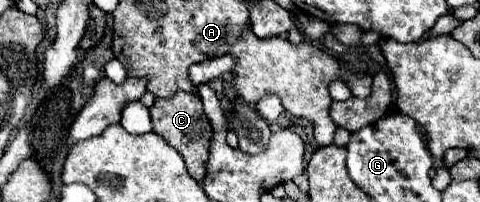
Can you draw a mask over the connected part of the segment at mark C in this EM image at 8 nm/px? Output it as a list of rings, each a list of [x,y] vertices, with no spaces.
[[[177,92],[169,98],[155,98],[153,106],[149,108],[153,132],[159,134],[169,146],[173,146],[185,160],[187,172],[191,178],[201,182],[205,178],[205,162],[207,162],[207,150],[209,150],[209,138],[211,138],[211,124],[203,114],[201,100],[197,94],[191,92]]]

